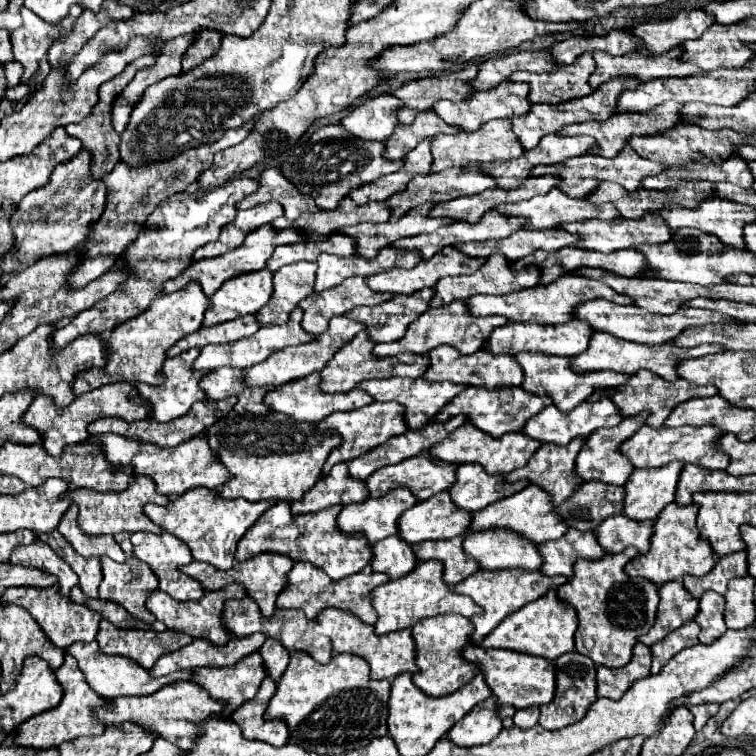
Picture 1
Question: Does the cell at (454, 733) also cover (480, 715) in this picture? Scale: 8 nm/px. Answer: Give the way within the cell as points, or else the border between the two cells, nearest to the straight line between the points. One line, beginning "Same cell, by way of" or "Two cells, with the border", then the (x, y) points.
Same cell, by way of (466, 737), (480, 730)

